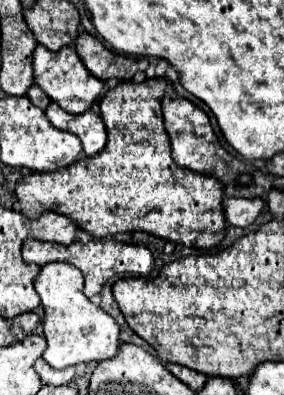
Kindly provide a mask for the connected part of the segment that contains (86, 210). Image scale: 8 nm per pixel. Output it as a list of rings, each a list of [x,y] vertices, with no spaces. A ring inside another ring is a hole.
[[[148,78],[142,84],[120,82],[108,90],[100,100],[100,114],[106,124],[108,142],[104,150],[92,158],[80,158],[64,170],[56,172],[34,172],[16,182],[16,198],[20,212],[28,218],[40,216],[44,210],[54,210],[68,216],[78,228],[94,238],[114,236],[118,232],[150,232],[154,236],[180,242],[196,248],[212,248],[224,238],[226,220],[222,210],[224,186],[220,180],[180,168],[170,156],[170,140],[164,130],[160,112],[160,100],[164,96],[166,80]]]

